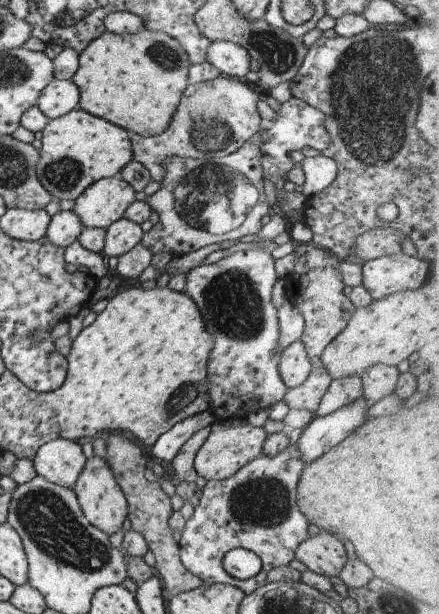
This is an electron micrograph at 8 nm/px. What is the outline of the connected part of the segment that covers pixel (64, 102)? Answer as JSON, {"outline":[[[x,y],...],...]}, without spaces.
{"outline":[[[52,80],[39,95],[37,106],[46,117],[62,117],[78,108],[80,92],[72,80]]]}

